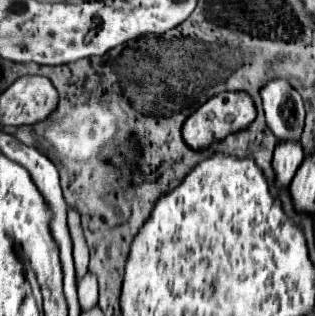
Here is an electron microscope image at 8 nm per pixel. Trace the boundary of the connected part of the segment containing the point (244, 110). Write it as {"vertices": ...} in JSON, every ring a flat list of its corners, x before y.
{"vertices":[[225,91,215,97,211,97,207,103,203,103,195,113,191,113,183,125,183,137,193,149,209,147,215,139,223,139,229,133,237,129,245,129,249,121,255,117,255,103,249,93,245,91]]}

